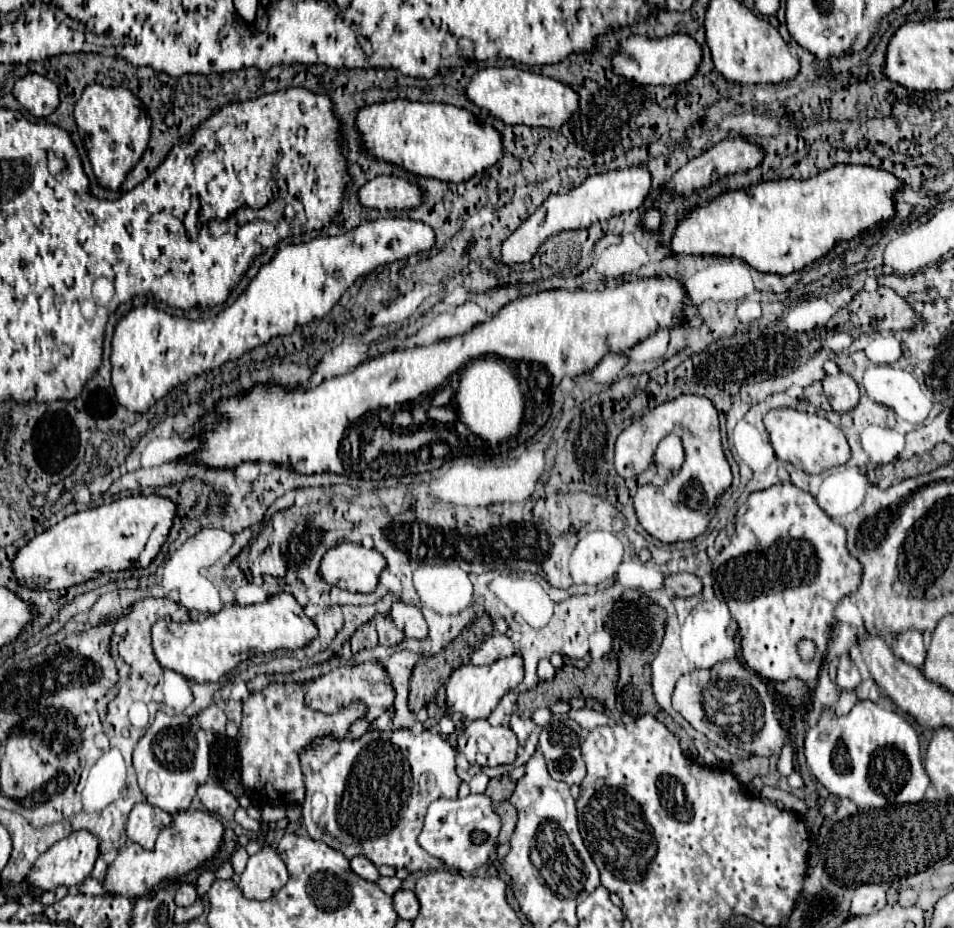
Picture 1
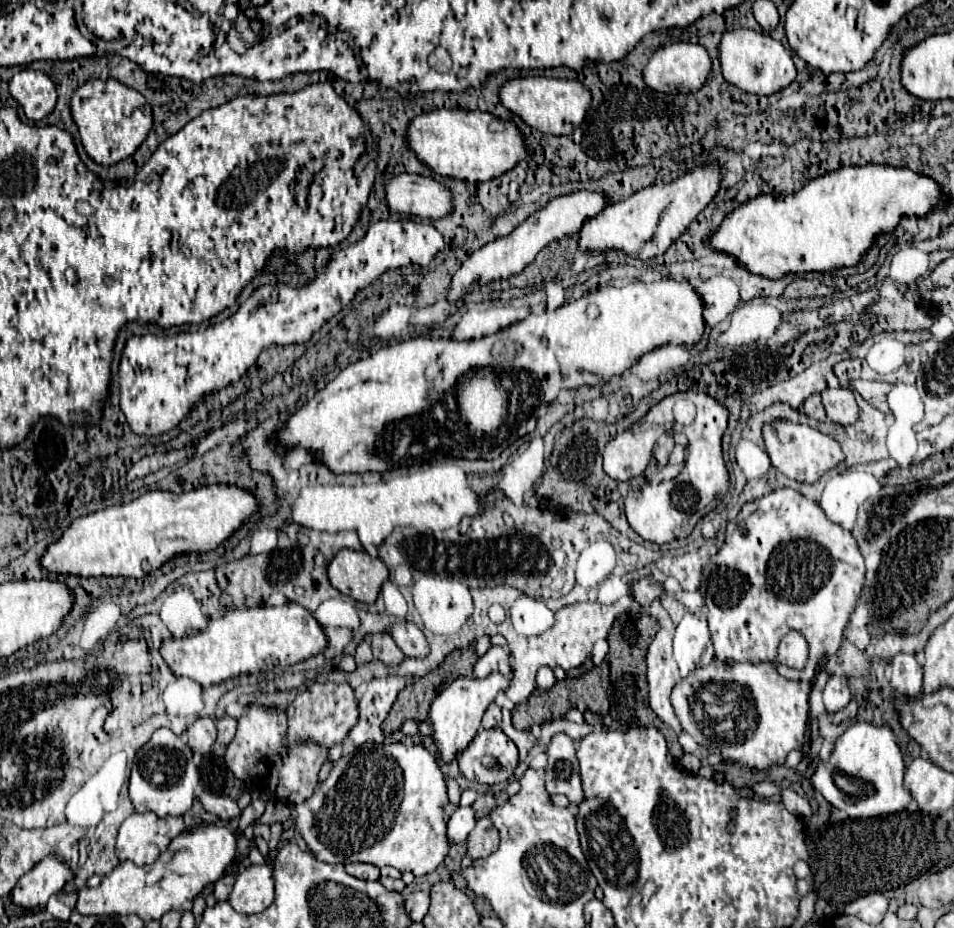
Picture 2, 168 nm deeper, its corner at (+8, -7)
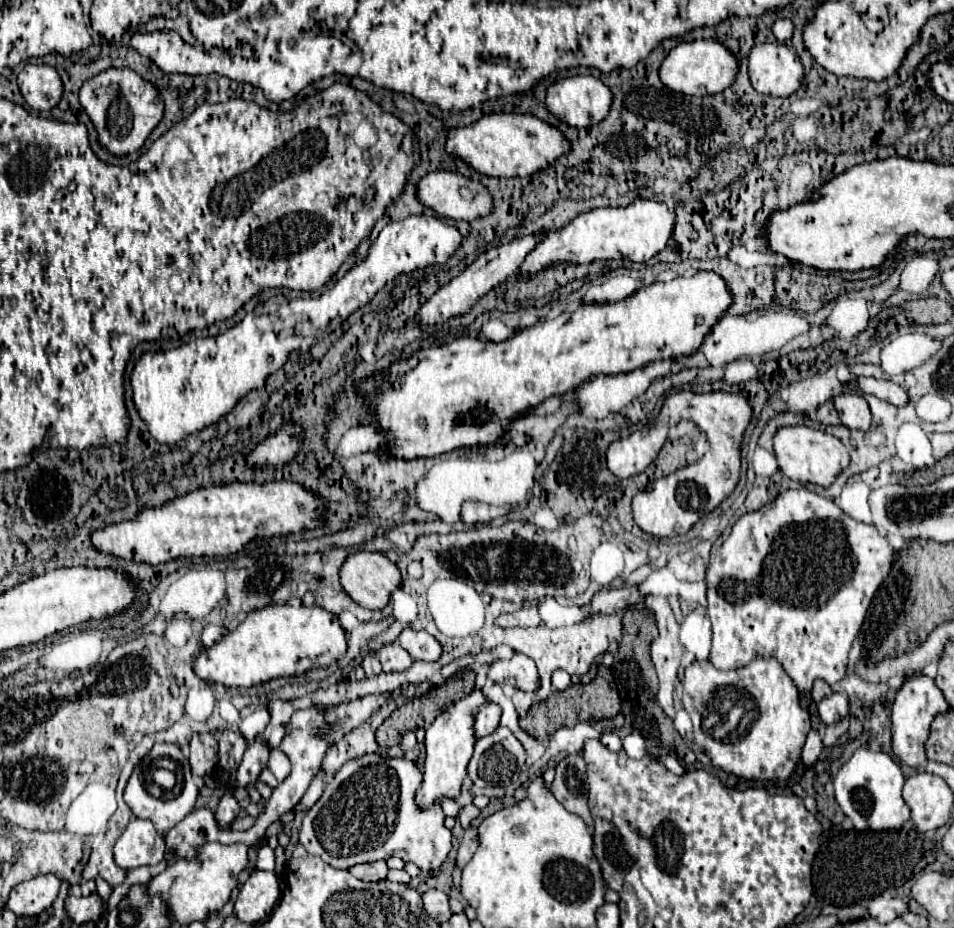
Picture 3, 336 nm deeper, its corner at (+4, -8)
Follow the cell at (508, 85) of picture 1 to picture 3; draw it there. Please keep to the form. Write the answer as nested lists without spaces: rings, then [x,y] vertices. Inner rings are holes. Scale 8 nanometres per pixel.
[[[571,76],[571,78],[563,78],[547,88],[545,106],[559,122],[581,130],[581,128],[599,124],[607,116],[609,106],[611,106],[611,90],[593,76]]]

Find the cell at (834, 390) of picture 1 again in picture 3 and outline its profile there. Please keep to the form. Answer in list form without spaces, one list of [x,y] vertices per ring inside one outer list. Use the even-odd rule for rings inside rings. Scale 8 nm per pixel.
[[[839,394],[839,398],[833,398],[833,404],[839,412],[841,424],[847,428],[857,430],[869,430],[871,424],[871,412],[869,404],[859,394]]]

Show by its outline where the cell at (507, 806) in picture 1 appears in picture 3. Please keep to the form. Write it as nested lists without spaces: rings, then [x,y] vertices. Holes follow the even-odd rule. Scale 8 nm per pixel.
[[[469,826],[465,830],[465,836],[463,836],[463,842],[459,846],[459,854],[457,854],[457,866],[463,868],[475,854],[475,850],[479,848],[479,836],[477,836],[477,828]]]

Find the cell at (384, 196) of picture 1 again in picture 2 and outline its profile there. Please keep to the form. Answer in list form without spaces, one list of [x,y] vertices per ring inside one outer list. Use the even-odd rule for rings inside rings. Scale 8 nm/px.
[[[401,173],[387,183],[385,203],[395,213],[441,219],[453,209],[451,191],[433,177]]]

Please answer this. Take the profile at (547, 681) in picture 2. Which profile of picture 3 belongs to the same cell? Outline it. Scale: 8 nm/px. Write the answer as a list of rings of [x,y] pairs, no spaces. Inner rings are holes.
[[[555,670],[553,676],[551,676],[551,682],[553,682],[553,688],[555,690],[565,690],[569,688],[571,680],[569,680],[569,674],[565,670]]]

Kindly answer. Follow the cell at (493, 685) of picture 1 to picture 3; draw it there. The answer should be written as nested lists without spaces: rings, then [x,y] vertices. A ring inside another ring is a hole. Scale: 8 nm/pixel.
[[[475,688],[467,696],[463,696],[459,702],[453,702],[447,710],[443,710],[435,718],[435,722],[427,728],[427,736],[425,736],[427,760],[423,766],[423,784],[417,792],[417,804],[421,808],[427,808],[433,802],[439,802],[443,796],[451,796],[451,798],[459,796],[459,788],[463,778],[467,776],[467,764],[475,746],[475,732],[473,732],[475,714],[483,704],[487,704],[487,696],[483,694],[483,690]]]

